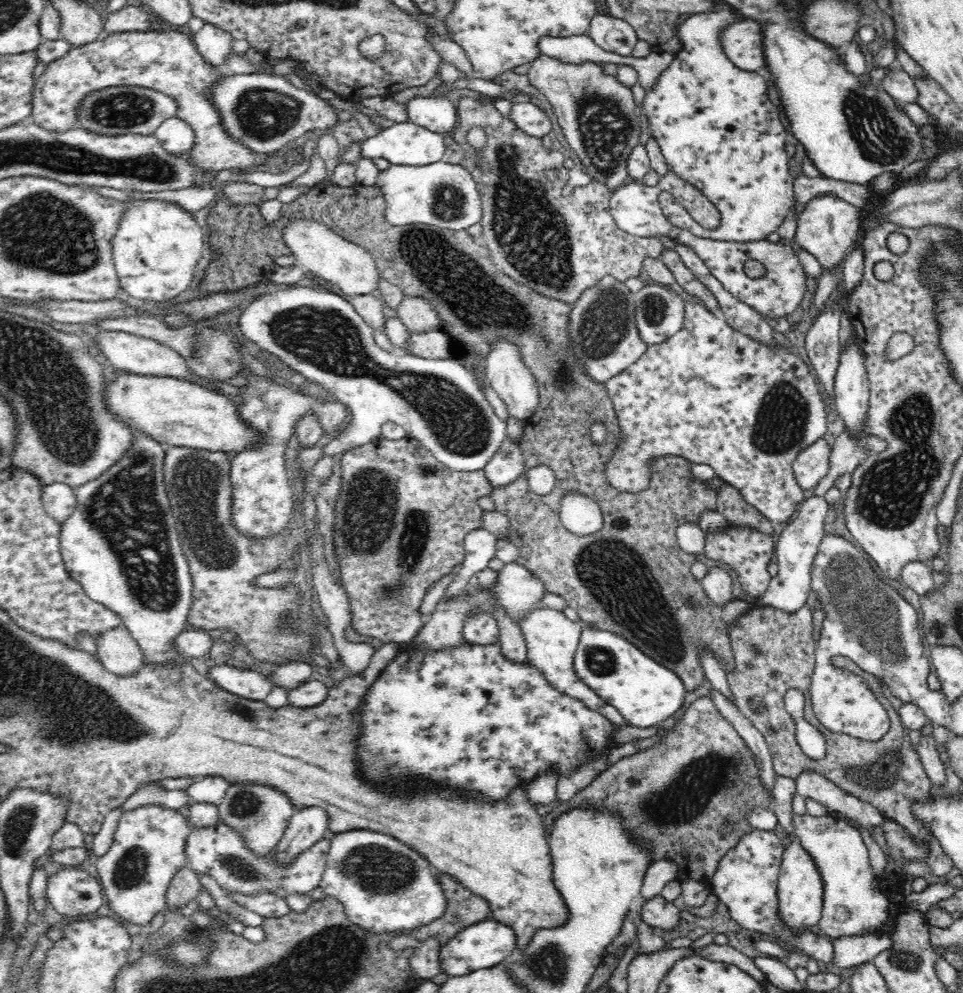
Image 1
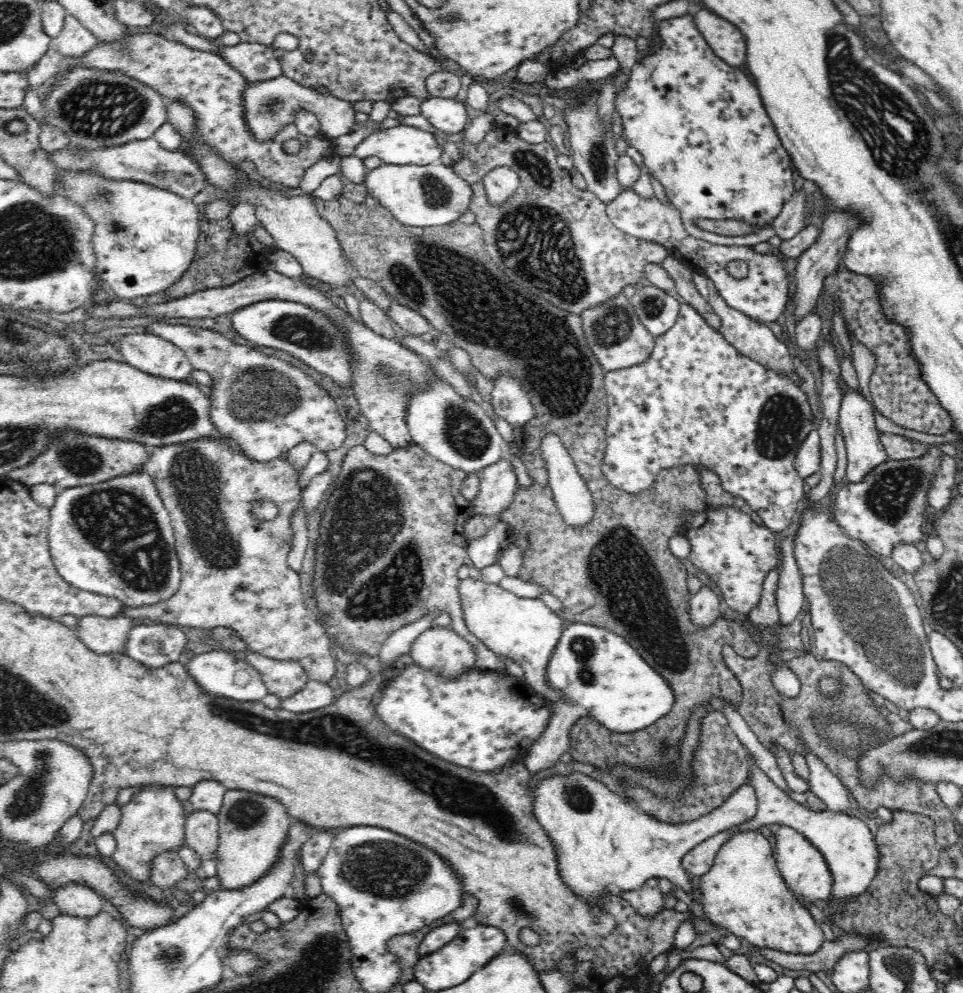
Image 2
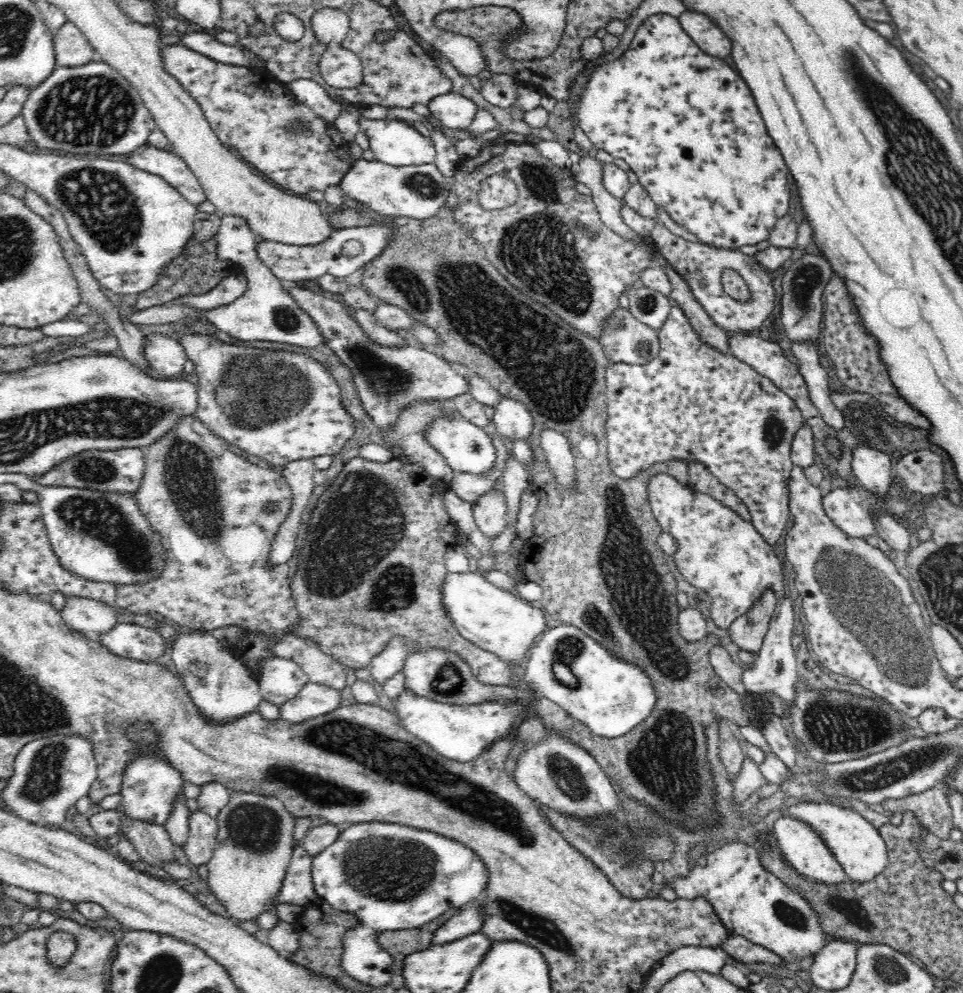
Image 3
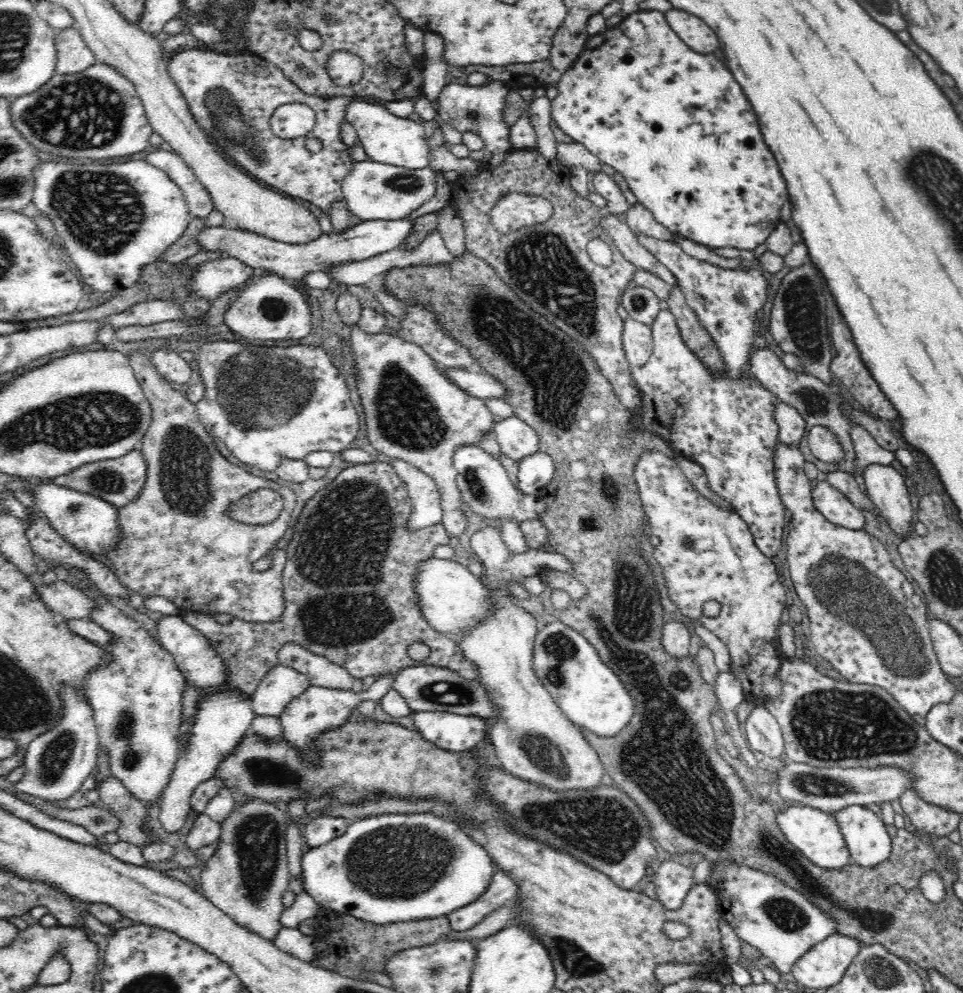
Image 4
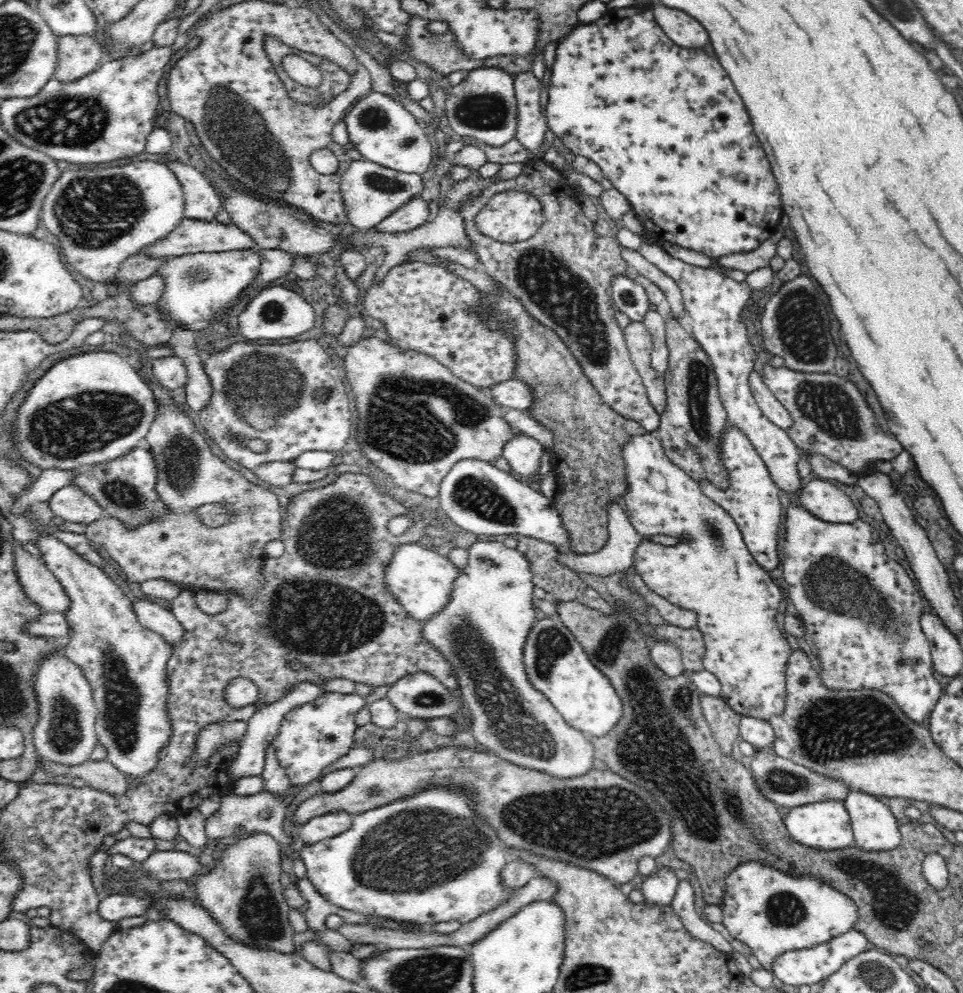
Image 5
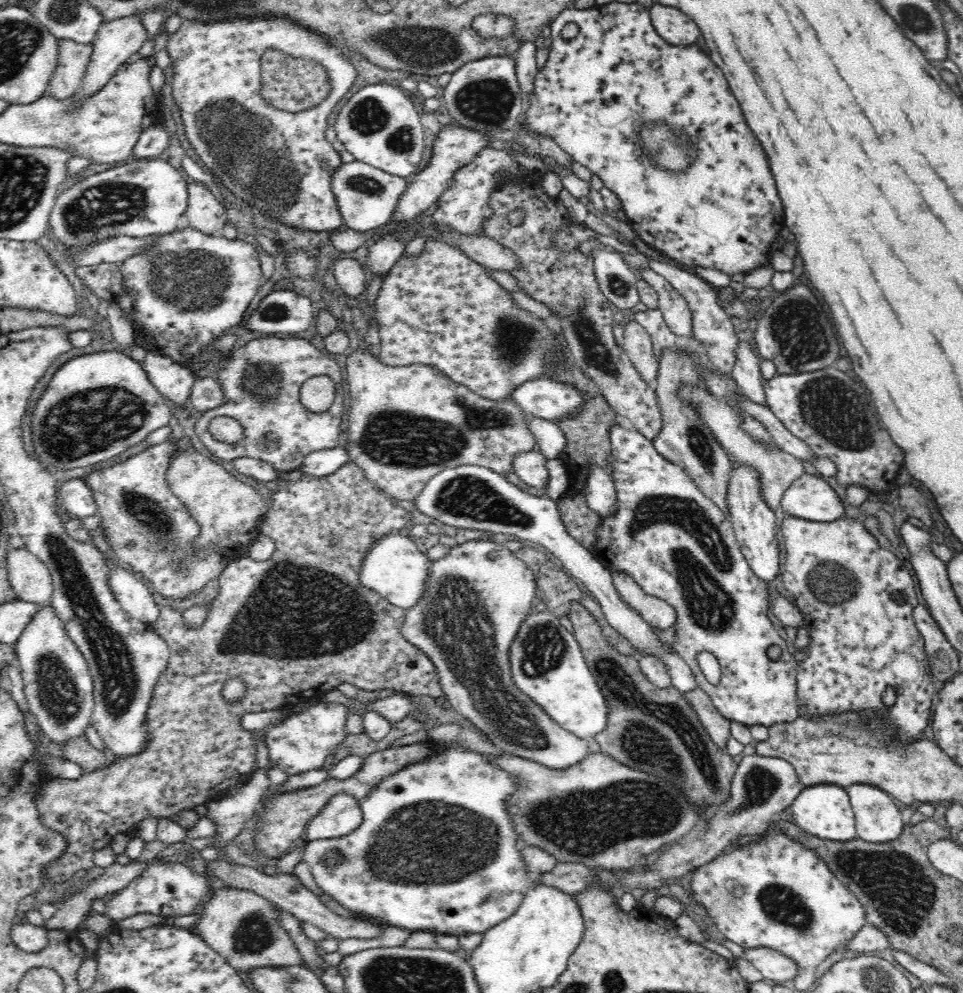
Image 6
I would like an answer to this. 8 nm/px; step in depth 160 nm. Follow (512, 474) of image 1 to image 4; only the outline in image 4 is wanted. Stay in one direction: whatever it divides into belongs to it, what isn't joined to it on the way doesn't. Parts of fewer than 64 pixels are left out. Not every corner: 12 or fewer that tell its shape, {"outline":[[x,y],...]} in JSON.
{"outline":[[471,536],[485,616],[456,634],[496,712],[485,740],[506,772],[596,788],[597,750],[538,681],[534,614],[509,583],[576,561]]}

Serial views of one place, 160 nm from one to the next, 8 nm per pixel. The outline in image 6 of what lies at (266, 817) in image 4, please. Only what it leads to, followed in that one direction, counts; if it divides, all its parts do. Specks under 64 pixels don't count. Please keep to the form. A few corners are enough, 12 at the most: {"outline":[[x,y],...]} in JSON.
{"outline":[[212,891],[194,927],[232,968],[304,964],[274,904]]}

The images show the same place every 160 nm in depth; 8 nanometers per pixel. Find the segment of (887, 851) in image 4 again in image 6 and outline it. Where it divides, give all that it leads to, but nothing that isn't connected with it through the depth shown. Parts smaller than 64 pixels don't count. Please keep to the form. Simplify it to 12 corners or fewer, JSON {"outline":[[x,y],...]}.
{"outline":[[871,784],[845,789],[857,838],[884,843],[904,822],[892,796]]}

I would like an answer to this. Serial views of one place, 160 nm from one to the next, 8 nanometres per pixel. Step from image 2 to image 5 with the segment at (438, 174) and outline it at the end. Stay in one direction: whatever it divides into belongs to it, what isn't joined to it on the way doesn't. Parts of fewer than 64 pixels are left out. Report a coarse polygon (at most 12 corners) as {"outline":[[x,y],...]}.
{"outline":[[354,160],[340,178],[347,222],[376,228],[422,192],[419,174]]}

